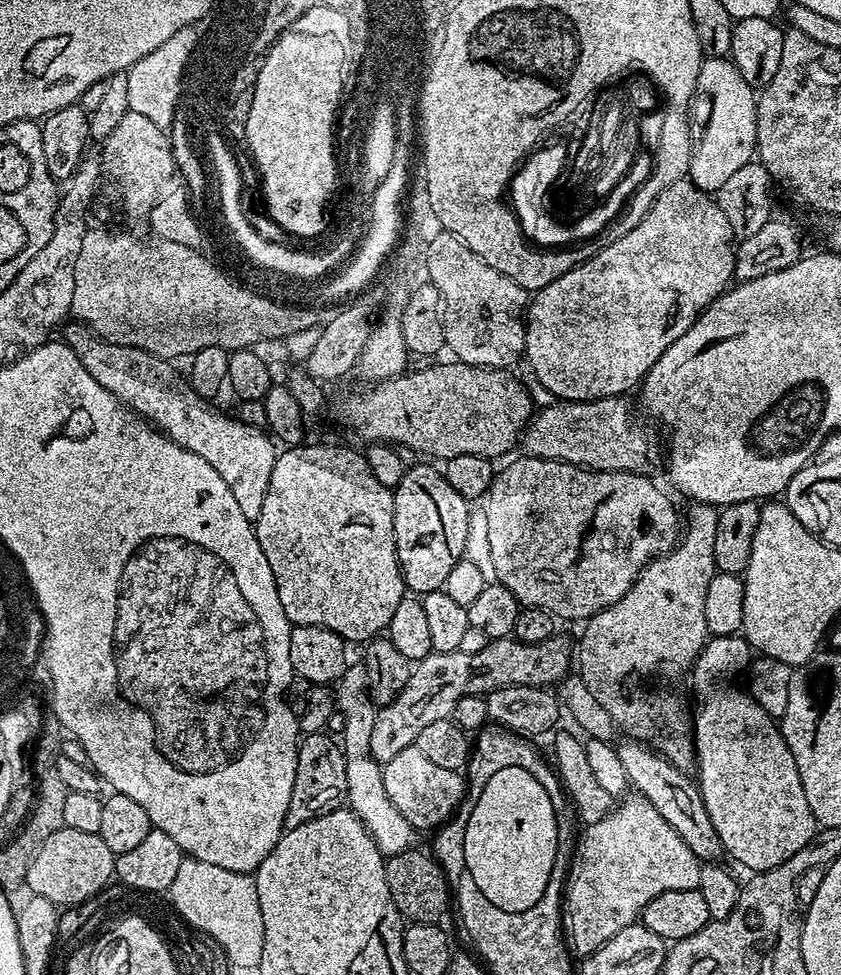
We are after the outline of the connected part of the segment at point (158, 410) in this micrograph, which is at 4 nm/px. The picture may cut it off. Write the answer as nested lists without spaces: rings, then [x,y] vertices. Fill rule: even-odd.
[[[79,322],[65,323],[63,332],[63,343],[74,350],[78,362],[86,366],[90,378],[94,378],[102,390],[108,390],[121,404],[131,408],[137,416],[147,420],[175,444],[210,462],[210,466],[218,470],[222,482],[230,486],[230,494],[234,494],[242,514],[246,514],[248,520],[256,521],[258,514],[262,514],[262,502],[266,502],[270,474],[278,455],[277,445],[265,429],[238,421],[227,411],[219,412],[212,402],[196,393],[185,377],[183,380],[176,373],[172,365],[175,363],[165,357],[138,350],[134,346],[103,340]]]

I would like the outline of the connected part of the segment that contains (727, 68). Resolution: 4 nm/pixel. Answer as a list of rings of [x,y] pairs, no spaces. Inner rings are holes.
[[[708,58],[700,65],[699,87],[704,88],[712,95],[712,109],[708,112],[708,125],[704,133],[699,133],[692,150],[692,164],[688,167],[688,176],[693,184],[697,184],[703,192],[715,194],[726,183],[733,174],[742,170],[753,159],[756,147],[756,101],[757,93],[738,74],[736,65],[728,58]]]

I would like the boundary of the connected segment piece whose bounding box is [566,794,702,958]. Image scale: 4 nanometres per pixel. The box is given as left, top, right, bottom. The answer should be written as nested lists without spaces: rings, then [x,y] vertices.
[[[639,794],[631,795],[632,796],[625,795],[623,799],[613,807],[612,811],[607,812],[601,820],[587,825],[578,840],[578,851],[574,857],[575,863],[573,863],[570,869],[570,879],[566,884],[566,928],[570,933],[571,951],[575,953],[575,955],[577,952],[577,957],[580,958],[590,955],[594,950],[598,950],[610,938],[614,938],[614,934],[618,934],[618,930],[637,923],[644,915],[645,906],[658,894],[665,892],[666,889],[700,887],[701,860],[692,853],[690,846],[686,846],[686,842],[682,842],[682,838],[678,838],[674,826],[670,826],[670,822],[666,822],[666,818],[662,818],[662,814],[658,814],[658,810],[654,810],[654,806],[650,806],[648,799]]]

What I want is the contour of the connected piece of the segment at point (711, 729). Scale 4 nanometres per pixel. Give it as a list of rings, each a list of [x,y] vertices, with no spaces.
[[[743,635],[712,636],[704,645],[694,665],[695,672],[697,671],[696,684],[700,688],[713,688],[709,690],[704,705],[695,709],[694,739],[696,763],[698,773],[700,772],[700,797],[704,799],[710,822],[714,822],[721,849],[727,855],[729,852],[738,863],[753,868],[753,873],[759,874],[777,868],[779,864],[786,862],[786,858],[794,858],[798,850],[812,843],[817,835],[818,825],[810,810],[810,802],[806,802],[806,790],[802,790],[802,778],[798,778],[794,754],[790,754],[777,721],[768,716],[766,710],[762,710],[762,706],[758,706],[758,702],[747,691],[739,692],[736,688],[716,684],[716,680],[722,679],[727,672],[740,667],[743,669],[749,660],[750,649]]]

